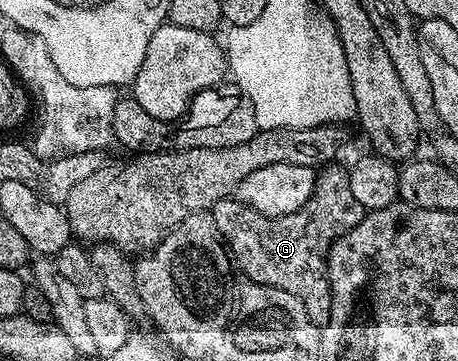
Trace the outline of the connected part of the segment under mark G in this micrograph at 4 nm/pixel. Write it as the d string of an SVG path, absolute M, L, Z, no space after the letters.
M339 163L320 168L313 195L309 195L305 207L293 211L293 215L266 217L234 196L222 197L209 211L240 273L250 281L289 291L289 295L301 299L314 325L322 327L329 323L331 278L327 276L327 254L331 244L341 235L350 233L365 215L349 187L346 168L342 169Z

